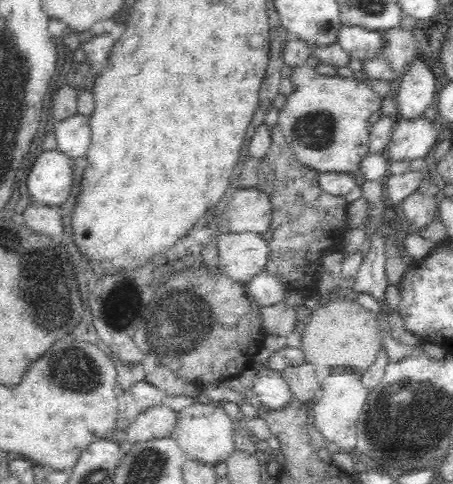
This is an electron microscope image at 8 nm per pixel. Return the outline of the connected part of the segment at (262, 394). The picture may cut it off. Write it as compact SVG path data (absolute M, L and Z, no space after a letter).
M269 368L256 372L251 390L269 410L279 410L293 399L288 383L281 377L281 371Z

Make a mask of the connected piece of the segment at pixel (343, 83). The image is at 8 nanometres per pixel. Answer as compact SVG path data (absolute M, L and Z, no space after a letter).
M304 64L295 67L290 76L294 91L279 110L277 125L282 129L294 158L318 172L351 173L360 181L363 162L370 154L370 131L373 124L368 118L379 112L382 99L366 82L339 75L318 74Z

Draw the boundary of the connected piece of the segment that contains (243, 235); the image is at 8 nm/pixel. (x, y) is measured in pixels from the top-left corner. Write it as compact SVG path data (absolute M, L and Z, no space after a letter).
M224 232L217 238L220 270L232 280L248 283L265 270L269 260L269 242L256 232Z

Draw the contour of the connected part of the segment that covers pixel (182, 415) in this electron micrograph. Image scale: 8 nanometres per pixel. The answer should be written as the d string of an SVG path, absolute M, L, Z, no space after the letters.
M192 402L185 406L178 414L178 424L171 432L171 437L179 444L179 447L189 456L208 466L216 466L228 461L235 447L236 424L234 419L228 416L224 408L214 404L202 404Z

